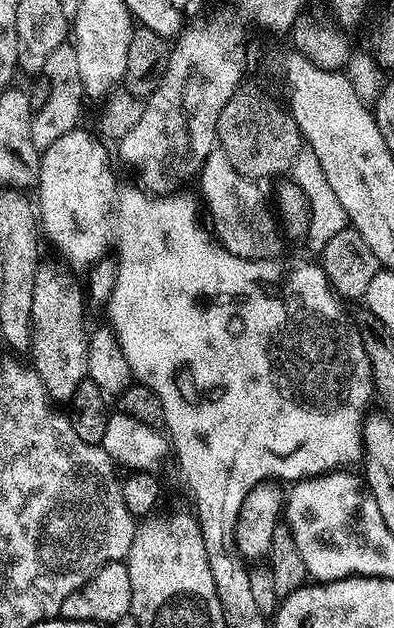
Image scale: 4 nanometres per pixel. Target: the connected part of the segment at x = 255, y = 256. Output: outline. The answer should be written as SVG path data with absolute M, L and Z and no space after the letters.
M212 150L207 155L207 161L197 173L198 180L198 195L201 197L209 227L225 250L246 260L273 260L280 255L279 251L282 250L285 240L272 205L267 205L267 200L259 189L262 187L256 181L233 170L229 158L222 150Z

